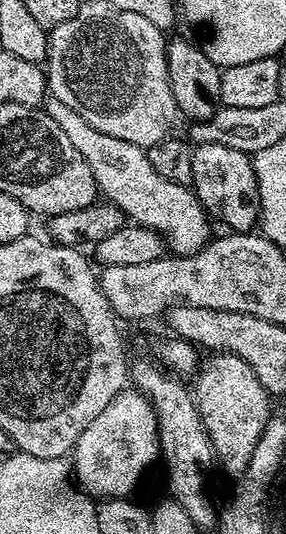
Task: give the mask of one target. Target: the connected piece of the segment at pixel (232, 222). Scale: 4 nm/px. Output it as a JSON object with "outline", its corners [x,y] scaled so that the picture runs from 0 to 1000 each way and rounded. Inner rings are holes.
{"outline":[[[692,272],[671,290],[678,360],[745,408],[818,436],[874,436],[909,410],[909,354],[895,348],[885,296],[787,272]],[[755,404],[755,406],[752,406]]]}

